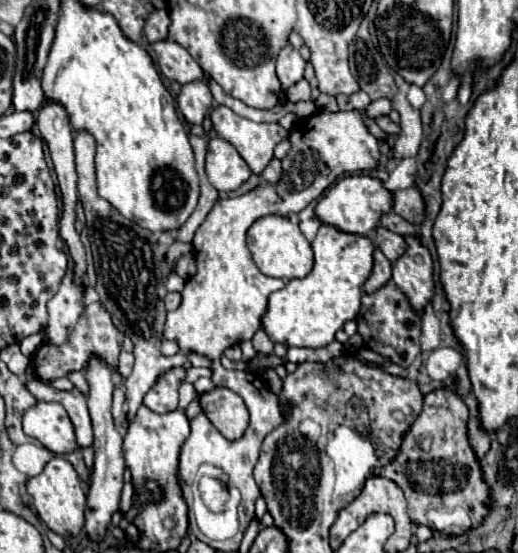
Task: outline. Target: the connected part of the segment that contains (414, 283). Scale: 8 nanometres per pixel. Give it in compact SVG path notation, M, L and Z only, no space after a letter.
M405 235L405 243L405 253L393 265L393 281L421 313L433 295L433 261L417 235Z

